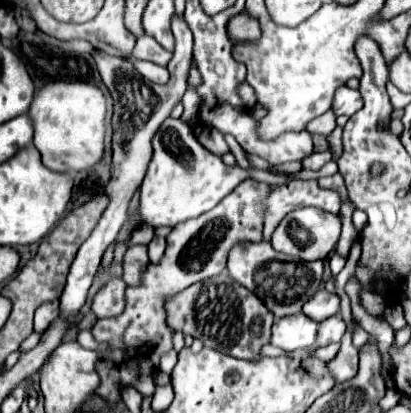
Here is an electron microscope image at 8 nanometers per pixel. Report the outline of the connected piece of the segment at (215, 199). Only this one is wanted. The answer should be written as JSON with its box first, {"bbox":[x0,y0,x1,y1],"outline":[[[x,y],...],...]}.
{"bbox":[140,118,286,228],"outline":[[[166,118],[152,140],[152,146],[154,156],[140,186],[140,220],[152,228],[176,226],[208,212],[246,178],[265,181],[270,185],[282,184],[286,180],[285,176],[256,169],[245,170],[238,164],[226,166],[220,156],[212,154],[196,140],[192,130],[182,120]]]}

